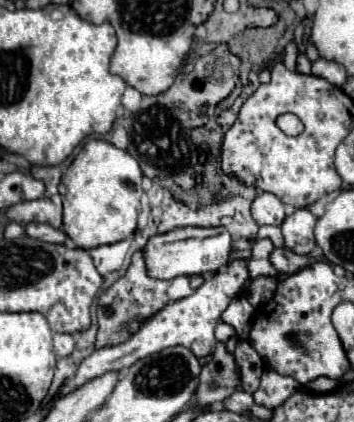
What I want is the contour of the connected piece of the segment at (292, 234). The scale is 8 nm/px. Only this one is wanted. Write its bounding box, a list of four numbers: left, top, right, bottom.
[281,208,317,254]

